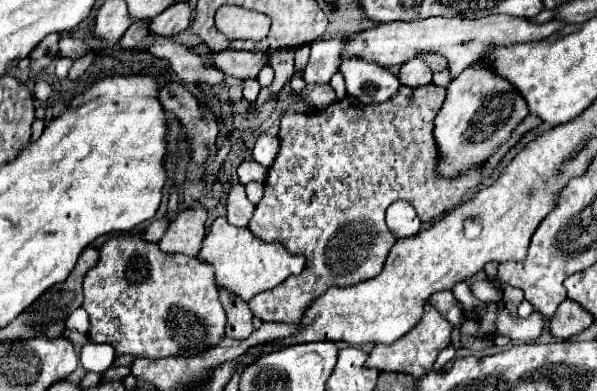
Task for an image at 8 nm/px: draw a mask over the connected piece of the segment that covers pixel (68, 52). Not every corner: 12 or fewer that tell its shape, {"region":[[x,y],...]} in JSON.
{"region":[[62,36],[60,56],[76,60],[86,44],[72,36]]}

